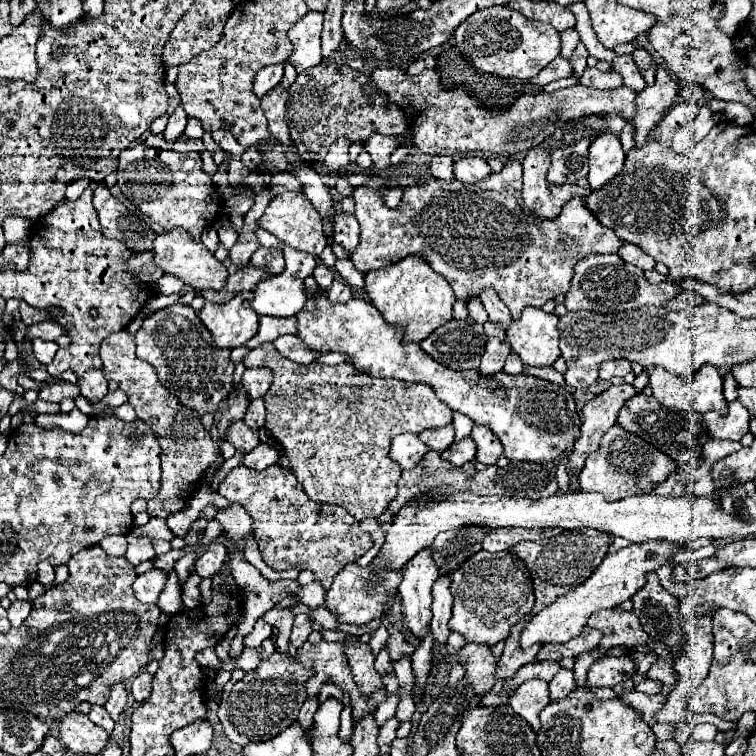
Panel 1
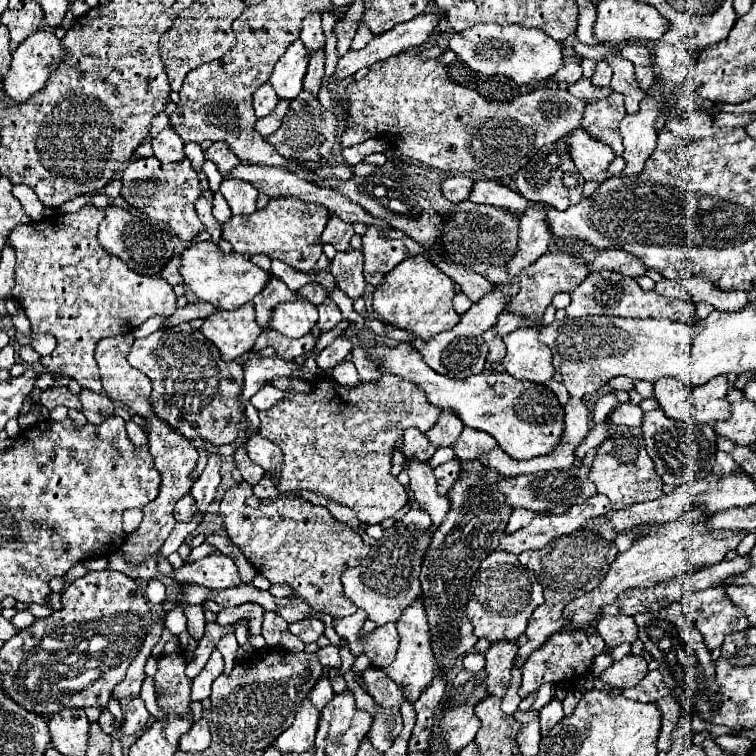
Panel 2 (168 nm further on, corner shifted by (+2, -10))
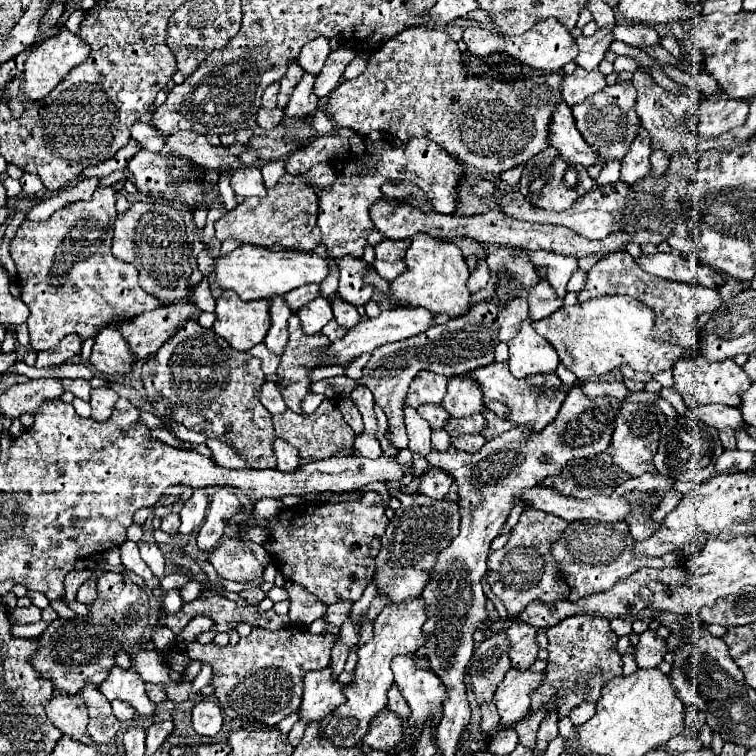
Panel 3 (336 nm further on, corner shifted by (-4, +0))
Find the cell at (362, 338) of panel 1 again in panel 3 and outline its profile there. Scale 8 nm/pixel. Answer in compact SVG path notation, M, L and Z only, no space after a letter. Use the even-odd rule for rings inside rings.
M508 362L488 364L484 368L476 368L468 372L466 376L472 378L480 386L484 394L484 408L494 412L498 418L504 418L504 420L514 422L516 426L522 426L526 438L540 432L556 418L568 394L568 390L564 388L564 384L560 382L556 374L536 374L536 376L526 376L518 380L510 374Z

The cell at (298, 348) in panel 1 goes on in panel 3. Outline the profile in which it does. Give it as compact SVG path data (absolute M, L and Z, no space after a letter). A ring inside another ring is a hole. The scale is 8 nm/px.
M332 298L332 310L334 310L334 318L336 318L336 322L338 322L342 328L352 330L354 324L358 326L358 322L360 322L360 314L356 312L356 308L354 308L352 304L348 304L348 302L340 300L340 298Z

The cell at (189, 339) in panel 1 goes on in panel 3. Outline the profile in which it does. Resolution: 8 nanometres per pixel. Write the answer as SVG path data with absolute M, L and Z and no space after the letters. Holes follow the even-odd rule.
M190 320L142 366L142 382L150 404L160 416L170 418L194 432L218 436L234 448L252 468L276 468L272 452L272 416L254 398L254 390L264 384L260 360L250 352L234 350L212 328L202 328Z

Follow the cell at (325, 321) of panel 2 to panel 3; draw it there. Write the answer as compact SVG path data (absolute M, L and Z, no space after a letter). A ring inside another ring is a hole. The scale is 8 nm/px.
M332 318L332 320L322 328L322 334L324 334L328 340L340 340L340 338L346 334L346 330L342 330L342 328L338 326L338 322Z

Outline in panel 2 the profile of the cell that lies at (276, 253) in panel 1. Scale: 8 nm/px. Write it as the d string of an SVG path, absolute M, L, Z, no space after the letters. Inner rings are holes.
M272 276L266 284L266 288L254 298L256 308L256 322L262 330L270 328L270 310L282 302L290 302L290 298L296 298L296 294L276 276Z

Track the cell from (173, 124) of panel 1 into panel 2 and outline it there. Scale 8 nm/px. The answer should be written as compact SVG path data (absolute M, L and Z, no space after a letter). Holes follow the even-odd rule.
M164 128L156 138L150 140L154 156L160 162L176 162L182 160L184 154L184 142L182 138L178 138L178 134L172 128Z

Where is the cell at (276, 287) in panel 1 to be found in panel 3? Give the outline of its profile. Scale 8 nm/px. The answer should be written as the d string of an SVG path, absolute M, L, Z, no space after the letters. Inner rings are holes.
M312 300L306 306L302 306L296 316L302 322L302 330L306 334L316 334L324 328L324 324L332 318L330 300Z

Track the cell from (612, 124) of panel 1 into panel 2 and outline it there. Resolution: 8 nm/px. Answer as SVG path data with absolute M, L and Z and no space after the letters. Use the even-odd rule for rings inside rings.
M612 92L608 98L586 106L580 128L586 130L588 136L608 144L616 156L622 156L624 148L622 148L618 126L624 116L626 116L624 96L618 92Z

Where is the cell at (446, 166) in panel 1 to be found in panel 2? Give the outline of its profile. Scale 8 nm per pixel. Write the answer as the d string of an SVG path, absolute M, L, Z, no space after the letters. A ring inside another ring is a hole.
M452 176L446 178L442 184L442 194L454 204L468 200L470 192L472 192L472 180L468 176Z

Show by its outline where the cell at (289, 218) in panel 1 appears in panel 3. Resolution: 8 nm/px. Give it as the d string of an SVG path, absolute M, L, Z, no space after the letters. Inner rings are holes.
M316 164L314 168L310 168L308 172L294 176L294 174L286 174L278 180L278 184L274 188L268 190L268 194L264 198L246 198L242 204L238 204L234 210L226 212L218 222L216 222L216 238L222 242L228 236L234 236L238 242L246 242L246 244L256 244L256 246L274 246L280 244L284 248L292 248L298 252L312 252L318 244L320 244L320 228L316 226L316 218L318 218L318 190L332 190L332 184L336 180L334 174L334 166L332 164Z

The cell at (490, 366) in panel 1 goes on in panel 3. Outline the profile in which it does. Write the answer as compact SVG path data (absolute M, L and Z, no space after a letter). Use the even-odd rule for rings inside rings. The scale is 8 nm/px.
M524 298L512 300L504 310L498 314L500 324L500 342L508 342L520 330L520 324L528 318L528 302Z

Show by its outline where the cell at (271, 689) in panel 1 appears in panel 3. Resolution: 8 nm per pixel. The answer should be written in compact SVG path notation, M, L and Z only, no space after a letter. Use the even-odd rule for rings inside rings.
M286 626L274 632L252 628L252 634L248 638L240 638L236 646L192 642L186 652L190 659L202 660L212 666L212 686L216 688L214 696L224 716L254 722L254 728L274 728L280 720L296 712L296 708L300 706L302 678L306 676L306 672L330 666L330 650L334 642L336 638L332 634L310 634L308 628L298 626Z

